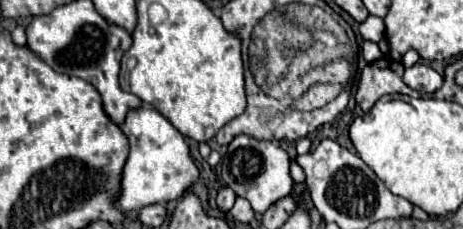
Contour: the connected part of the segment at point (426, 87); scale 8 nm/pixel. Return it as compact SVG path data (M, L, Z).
M423 63L407 67L403 81L419 93L435 93L443 85L443 77L437 71L433 71L429 65L423 65Z

